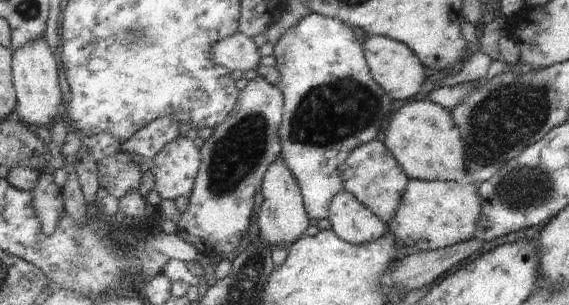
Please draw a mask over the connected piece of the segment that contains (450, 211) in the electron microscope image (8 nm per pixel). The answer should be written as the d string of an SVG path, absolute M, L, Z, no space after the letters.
M410 178L398 215L387 224L388 234L396 236L410 251L437 251L475 238L482 217L483 199L477 184Z

